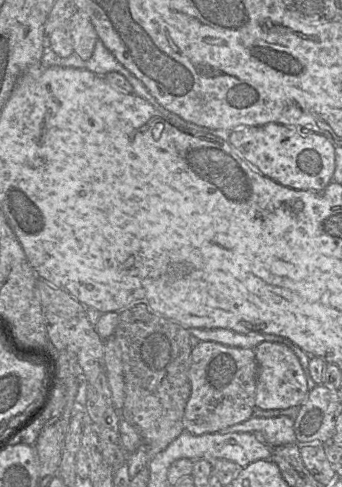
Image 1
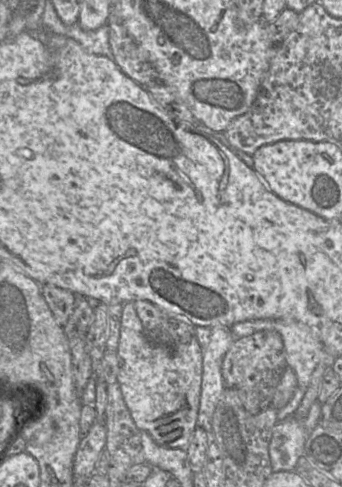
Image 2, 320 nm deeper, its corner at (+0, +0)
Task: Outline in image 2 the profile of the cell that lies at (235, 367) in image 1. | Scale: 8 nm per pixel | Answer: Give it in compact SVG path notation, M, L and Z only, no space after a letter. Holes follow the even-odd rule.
M262 330L233 341L223 358L222 376L225 387L237 390L245 410L251 415L257 415L271 405L287 366L281 335L277 331Z

